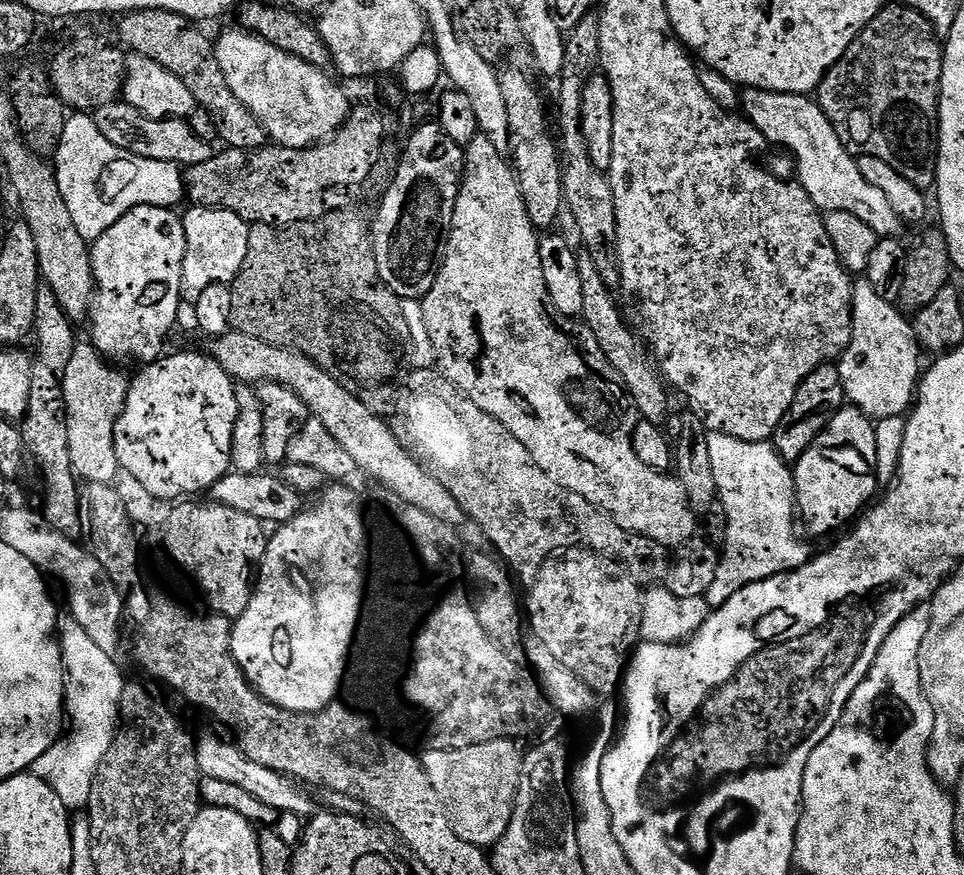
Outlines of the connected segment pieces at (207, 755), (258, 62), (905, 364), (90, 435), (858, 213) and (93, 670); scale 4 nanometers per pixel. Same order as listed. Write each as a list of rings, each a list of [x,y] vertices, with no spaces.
[[[204,732],[198,736],[195,749],[201,777],[230,782],[241,790],[247,790],[249,794],[254,794],[254,798],[266,802],[266,806],[270,806],[277,814],[292,813],[301,818],[313,815],[312,800],[300,789],[303,787],[297,781],[285,776],[282,772],[275,772],[254,762],[240,749],[239,743],[229,740],[223,740],[212,732]]]
[[[239,26],[233,28],[233,32],[224,32],[214,40],[218,66],[222,66],[222,78],[226,78],[226,84],[230,86],[230,90],[234,90],[234,96],[250,110],[250,114],[258,118],[267,139],[273,145],[282,148],[308,148],[311,144],[327,140],[343,126],[350,111],[348,96],[328,77],[329,73],[325,69],[315,68],[302,58],[286,54],[278,50],[278,46],[270,46],[270,42],[253,36]]]
[[[866,278],[857,279],[852,286],[852,337],[844,355],[838,360],[845,401],[876,422],[892,420],[900,415],[903,417],[909,411],[909,401],[907,404],[906,401],[895,400],[892,396],[915,397],[922,375],[920,355],[922,349],[916,339],[913,321],[896,304],[886,302],[886,298],[880,297]]]
[[[90,342],[77,343],[63,382],[67,408],[70,458],[81,481],[111,485],[120,472],[122,458],[116,452],[114,430],[128,397],[129,377],[118,372]]]
[[[750,88],[743,93],[742,112],[746,119],[760,131],[769,145],[777,144],[780,150],[790,154],[792,160],[795,161],[795,175],[798,177],[798,183],[804,187],[806,194],[810,194],[810,198],[816,203],[816,207],[820,209],[821,213],[846,211],[854,214],[855,217],[870,226],[870,229],[876,232],[880,238],[891,237],[902,227],[900,215],[894,210],[890,198],[886,198],[886,194],[882,194],[882,190],[870,186],[870,182],[862,174],[857,157],[844,147],[834,126],[815,99],[809,98],[807,95],[795,96],[794,94]]]
[[[76,632],[69,634],[69,642],[62,647],[64,712],[69,724],[44,753],[48,760],[60,760],[60,788],[64,788],[64,792],[59,797],[69,810],[80,810],[88,805],[98,766],[112,748],[118,732],[118,712],[122,710],[126,687],[124,676],[111,657],[113,655],[107,649],[98,647],[87,635]]]

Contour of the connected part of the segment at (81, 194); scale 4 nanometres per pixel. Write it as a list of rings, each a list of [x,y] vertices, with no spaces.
[[[72,114],[67,117],[61,144],[58,146],[54,157],[54,167],[58,190],[62,190],[62,198],[66,198],[66,207],[70,210],[70,218],[74,218],[74,227],[78,229],[78,234],[82,234],[82,238],[89,242],[102,238],[102,234],[106,234],[106,230],[110,230],[110,226],[114,226],[114,222],[118,222],[127,212],[134,210],[138,206],[158,206],[159,208],[175,209],[177,207],[176,203],[180,199],[183,201],[186,196],[184,191],[184,172],[179,164],[172,164],[170,161],[152,161],[150,158],[136,157],[124,149],[119,149],[118,146],[114,146],[113,143],[106,140],[105,135],[95,124],[93,117],[88,114]]]

